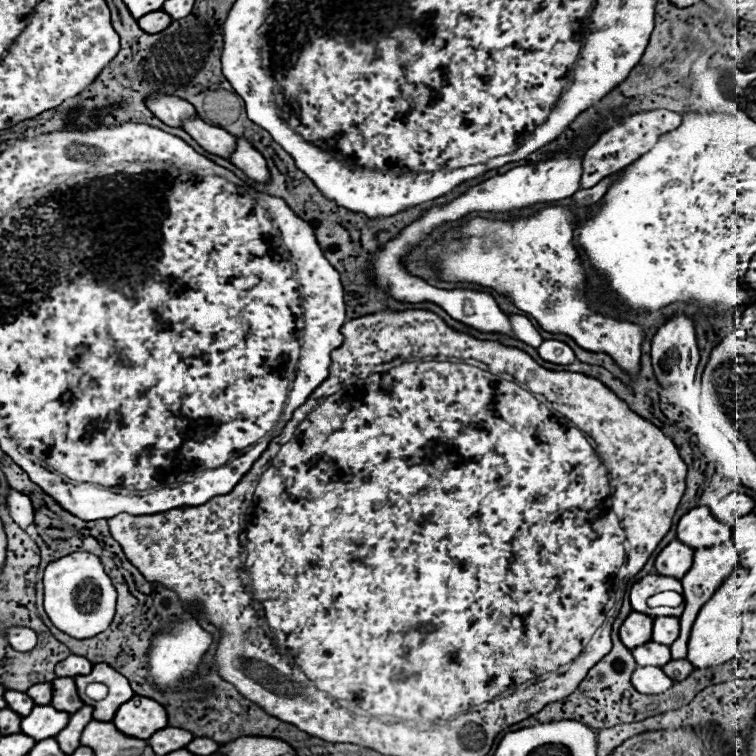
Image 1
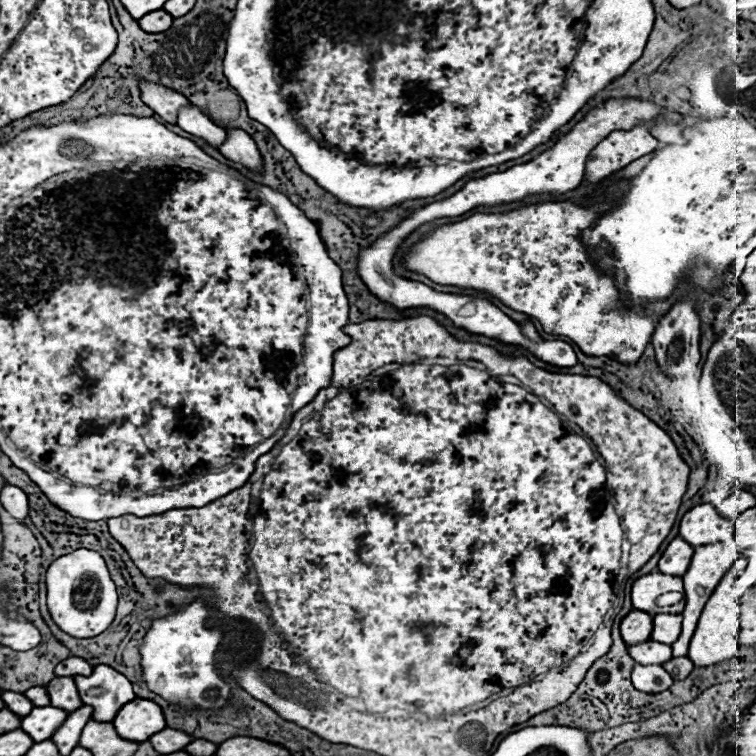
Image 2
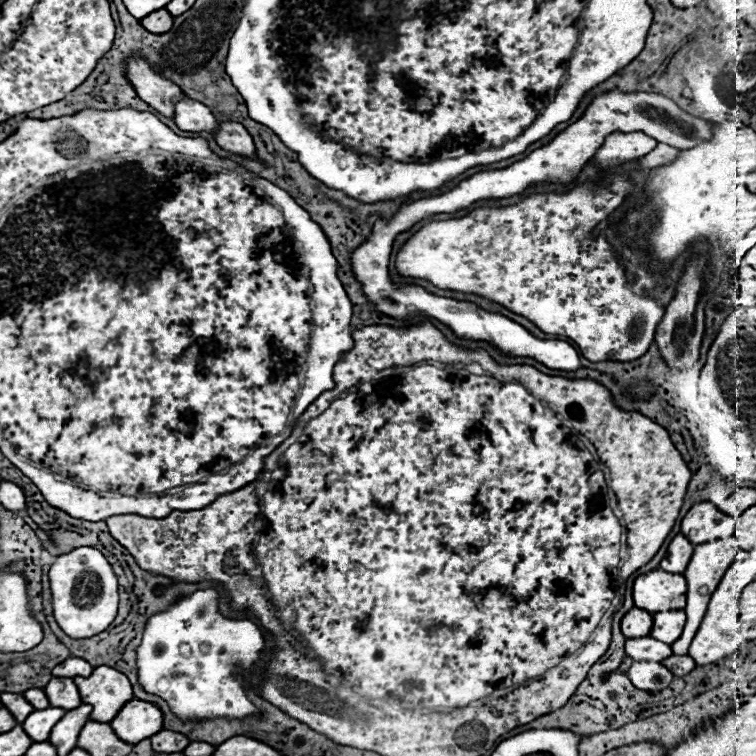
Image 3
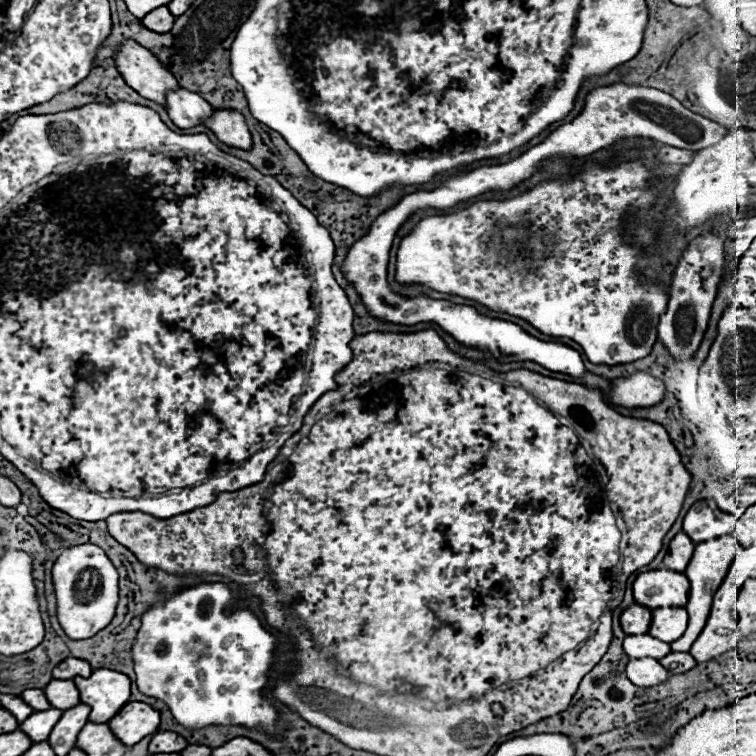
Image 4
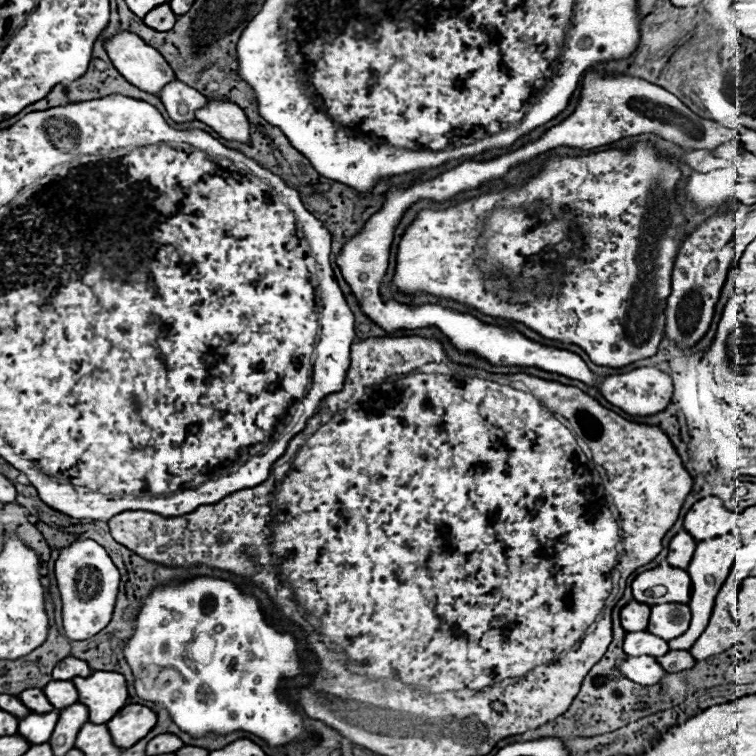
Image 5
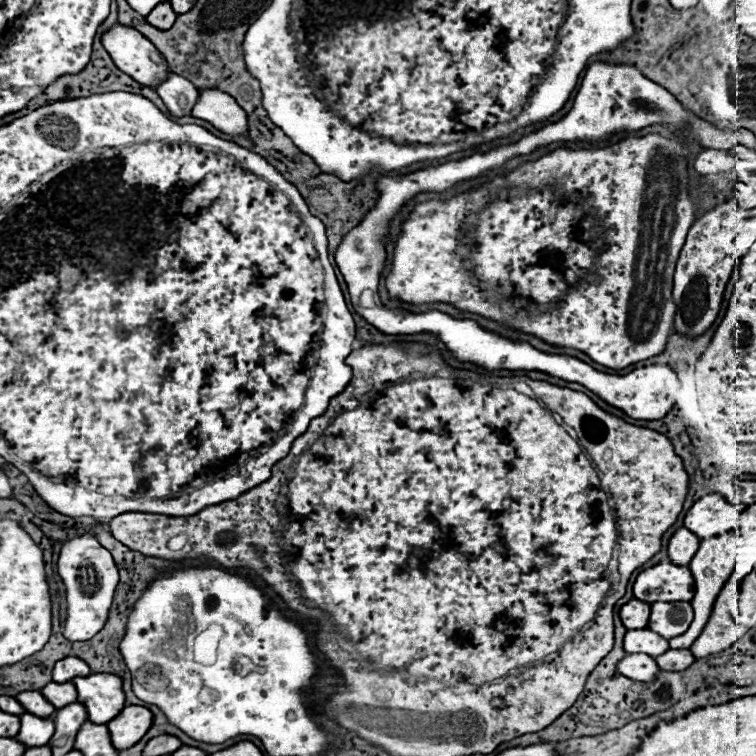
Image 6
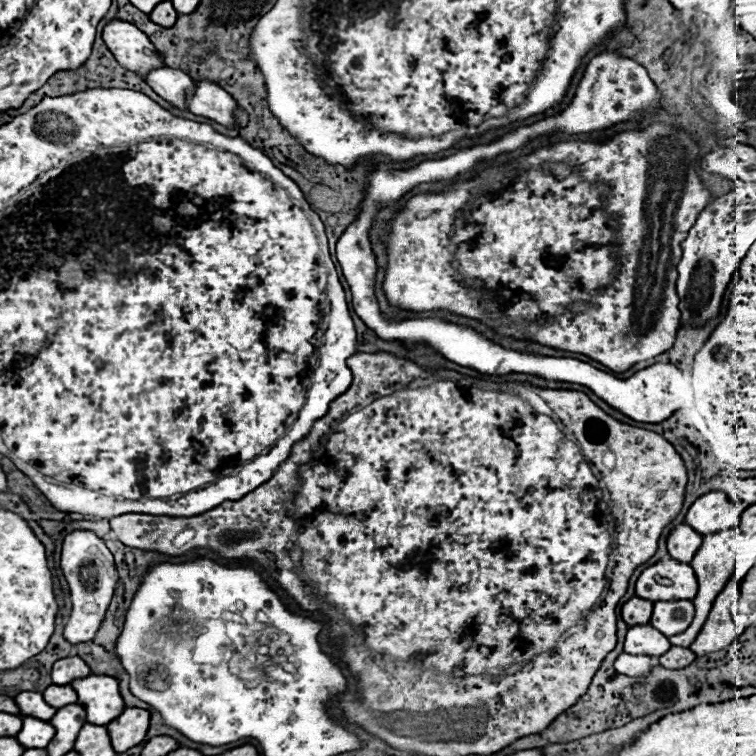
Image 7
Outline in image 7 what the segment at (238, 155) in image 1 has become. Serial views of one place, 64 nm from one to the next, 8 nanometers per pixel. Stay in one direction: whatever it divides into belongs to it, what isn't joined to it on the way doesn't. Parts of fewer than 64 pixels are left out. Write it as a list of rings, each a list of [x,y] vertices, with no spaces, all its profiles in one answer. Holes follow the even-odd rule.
[[[194,82],[194,94],[188,100],[188,108],[196,116],[210,118],[226,128],[238,128],[234,98],[214,82]]]

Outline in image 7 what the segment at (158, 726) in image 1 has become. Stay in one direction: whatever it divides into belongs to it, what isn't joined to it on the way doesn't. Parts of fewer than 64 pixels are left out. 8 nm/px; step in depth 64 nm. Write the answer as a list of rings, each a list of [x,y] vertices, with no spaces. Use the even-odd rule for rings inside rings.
[[[126,708],[116,720],[112,720],[106,728],[110,730],[112,746],[118,754],[122,750],[130,750],[138,746],[148,730],[150,724],[150,712],[144,708]]]

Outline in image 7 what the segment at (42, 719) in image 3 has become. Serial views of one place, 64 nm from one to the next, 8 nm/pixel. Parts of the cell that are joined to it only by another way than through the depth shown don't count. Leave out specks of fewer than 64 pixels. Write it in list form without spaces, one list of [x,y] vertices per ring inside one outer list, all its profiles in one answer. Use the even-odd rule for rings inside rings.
[[[24,716],[22,730],[16,734],[16,740],[24,748],[46,748],[48,742],[54,738],[54,726],[50,722]]]

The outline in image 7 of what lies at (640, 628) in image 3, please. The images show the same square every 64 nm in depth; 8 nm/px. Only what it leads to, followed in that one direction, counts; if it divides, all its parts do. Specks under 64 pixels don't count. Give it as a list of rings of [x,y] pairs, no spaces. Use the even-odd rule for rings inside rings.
[[[632,598],[622,606],[622,620],[628,626],[642,626],[650,622],[654,602],[642,600],[642,598]]]

